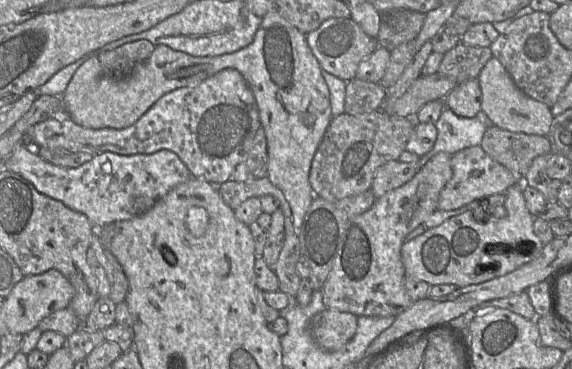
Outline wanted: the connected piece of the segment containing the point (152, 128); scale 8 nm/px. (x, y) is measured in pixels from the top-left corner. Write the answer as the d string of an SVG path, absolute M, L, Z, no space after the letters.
M224 69L194 86L186 86L159 98L134 124L122 128L90 129L73 122L68 116L50 117L32 126L23 143L34 148L64 148L89 152L92 155L113 152L121 155L151 154L162 149L178 155L191 176L220 185L231 179L238 164L246 161L257 130L262 127L254 94L242 74L235 69Z

